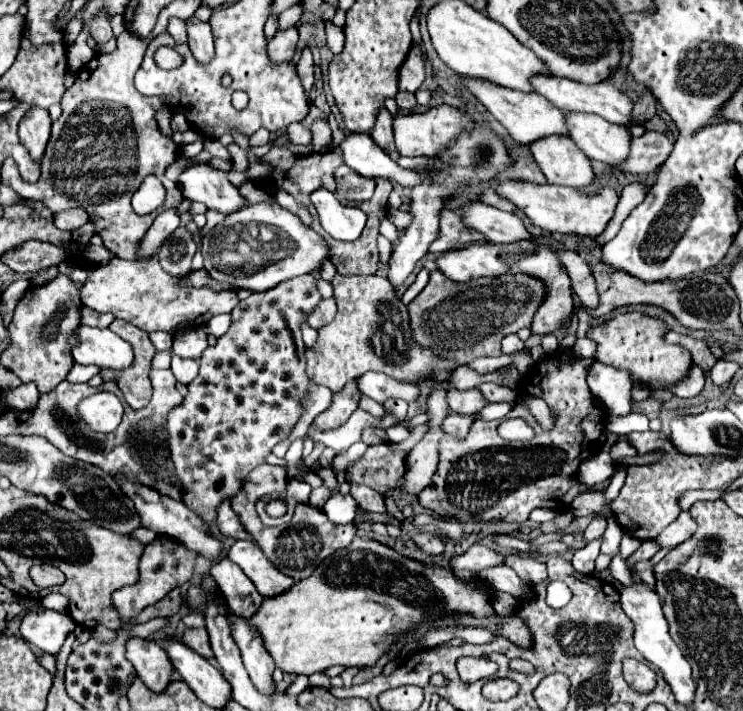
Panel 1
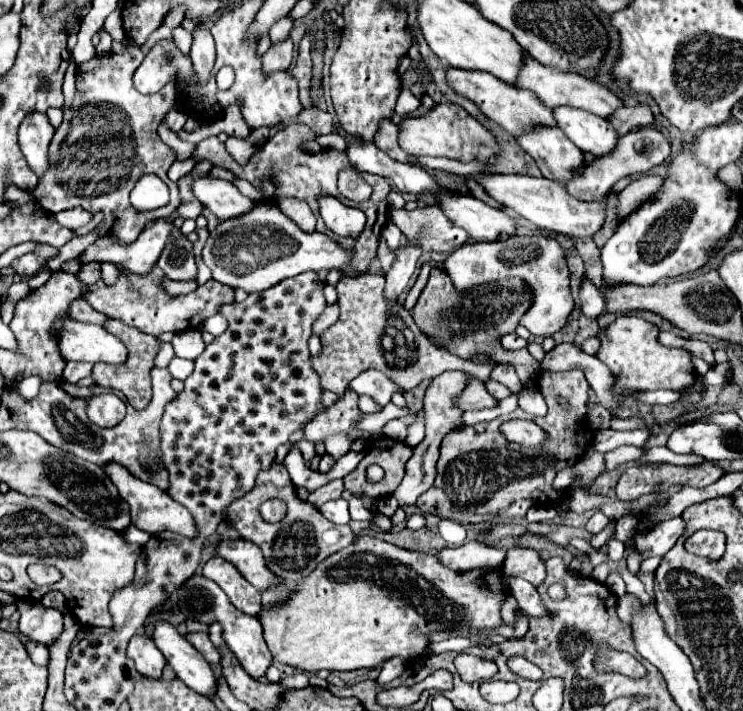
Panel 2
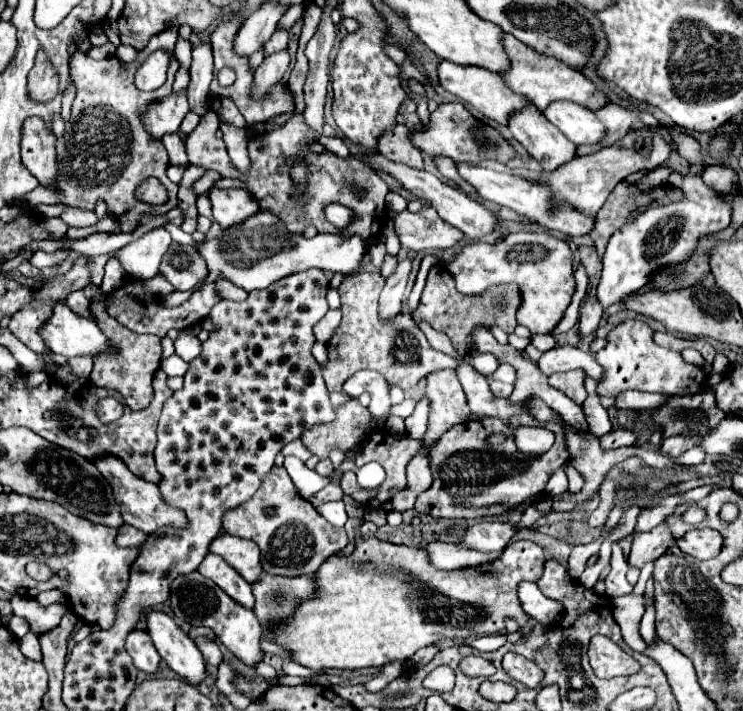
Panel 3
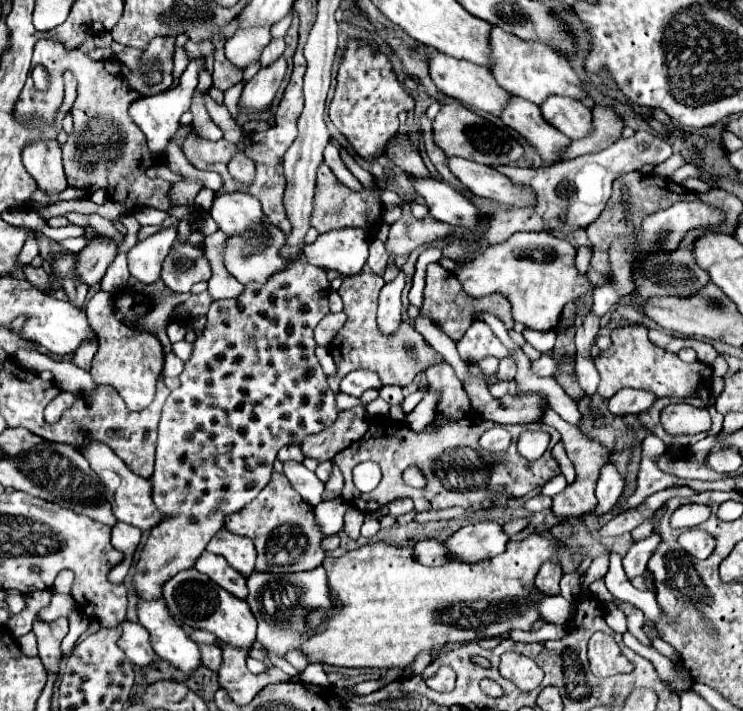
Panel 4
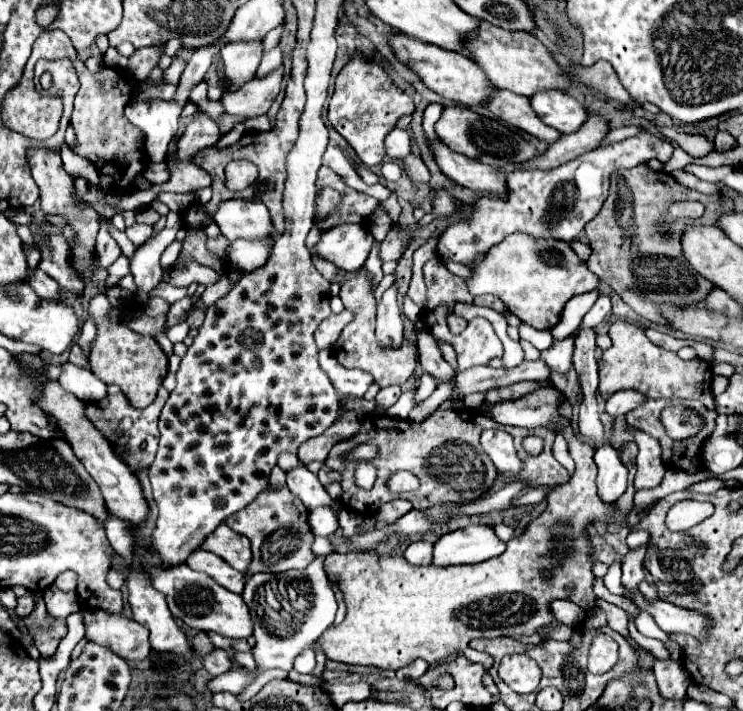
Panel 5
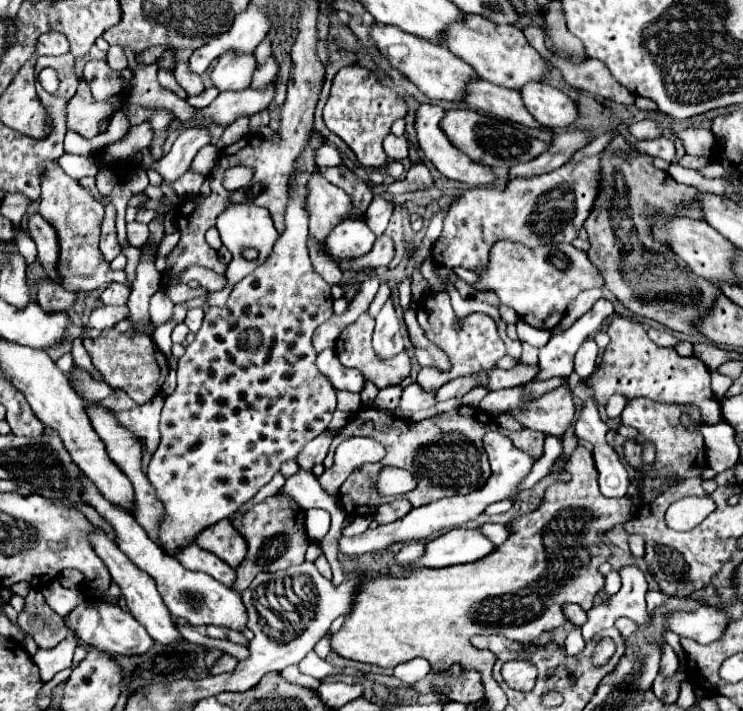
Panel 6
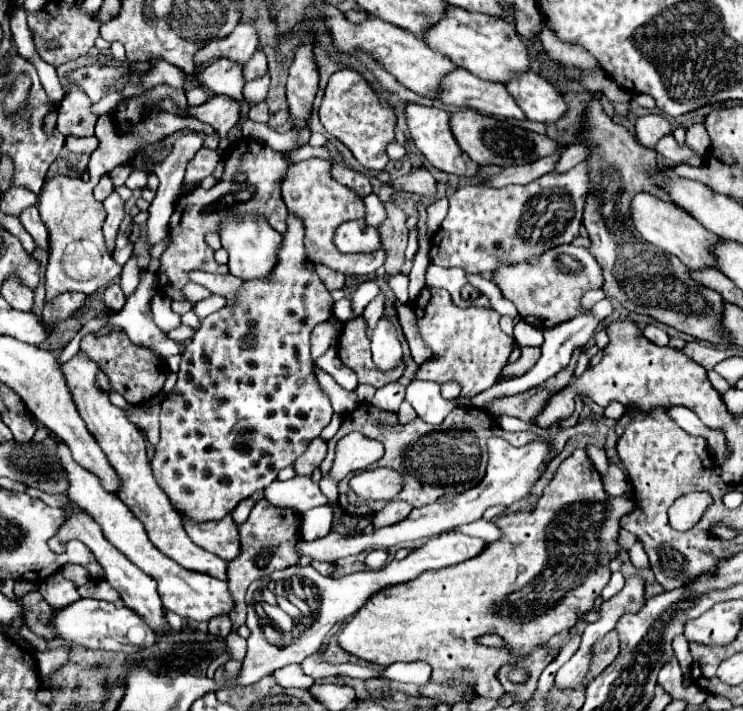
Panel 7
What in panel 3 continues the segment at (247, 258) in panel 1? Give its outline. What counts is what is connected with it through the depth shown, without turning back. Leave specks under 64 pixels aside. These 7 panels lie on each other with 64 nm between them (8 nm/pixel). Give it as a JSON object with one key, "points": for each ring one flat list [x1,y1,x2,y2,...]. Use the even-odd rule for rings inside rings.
{"points":[[258,212,246,222,230,228,220,238,208,240,200,246,200,254,206,258,210,274,208,280,214,282,218,276,228,278,246,292,270,286,292,272,320,268,330,272,340,272,344,276,358,272,360,262,366,254,366,242,362,236,342,236,342,234,316,234,306,240,302,234,288,234,286,226,270,212]]}

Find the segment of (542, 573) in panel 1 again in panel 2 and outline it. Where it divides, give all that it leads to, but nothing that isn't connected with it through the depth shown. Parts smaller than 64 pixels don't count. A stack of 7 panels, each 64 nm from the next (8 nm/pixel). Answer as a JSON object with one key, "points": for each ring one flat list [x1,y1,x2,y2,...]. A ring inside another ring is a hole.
{"points":[[360,536,354,546,348,546,332,556,328,556,308,578,298,582,298,588,288,598,286,604,270,610,262,610,258,616,264,628,264,640,272,656,292,668,302,672,326,670,358,670,376,668,386,660,398,656,412,660,420,656,430,644,430,634,434,632,480,632,494,630,502,626,502,604,506,602,508,578,524,578,534,586,542,582,542,558,536,550,526,546,516,546,506,552,506,560,500,568,488,570,480,576,480,582,468,578,472,572,454,572,444,568,436,556,406,550,388,544,374,536]]}

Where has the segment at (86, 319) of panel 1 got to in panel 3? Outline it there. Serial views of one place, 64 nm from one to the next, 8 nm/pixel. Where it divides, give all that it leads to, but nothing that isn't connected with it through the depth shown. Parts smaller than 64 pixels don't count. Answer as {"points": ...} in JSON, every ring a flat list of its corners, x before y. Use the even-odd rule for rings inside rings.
{"points":[[76,290,76,292,70,292,68,298,66,298,66,304,80,316,86,316,86,318,92,318,90,316,90,300,84,296,84,290]]}

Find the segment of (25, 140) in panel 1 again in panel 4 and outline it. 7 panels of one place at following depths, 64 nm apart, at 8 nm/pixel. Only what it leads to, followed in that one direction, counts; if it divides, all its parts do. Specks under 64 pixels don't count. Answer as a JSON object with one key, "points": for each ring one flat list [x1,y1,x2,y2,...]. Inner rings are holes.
{"points":[[56,140,28,144,22,152,22,162,44,194,56,196,68,188,62,166,62,152]]}

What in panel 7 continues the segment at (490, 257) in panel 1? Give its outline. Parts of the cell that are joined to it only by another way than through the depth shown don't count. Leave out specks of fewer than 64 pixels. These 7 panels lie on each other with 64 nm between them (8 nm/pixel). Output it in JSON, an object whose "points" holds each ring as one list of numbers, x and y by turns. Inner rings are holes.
{"points":[[568,244,556,246,530,262,498,268,494,272,494,282,502,290,502,294,516,304,518,314,524,322,544,330,572,320,578,314,586,314,580,300,584,292,602,288,604,276,600,264,596,264,596,258,592,258,588,248]]}

